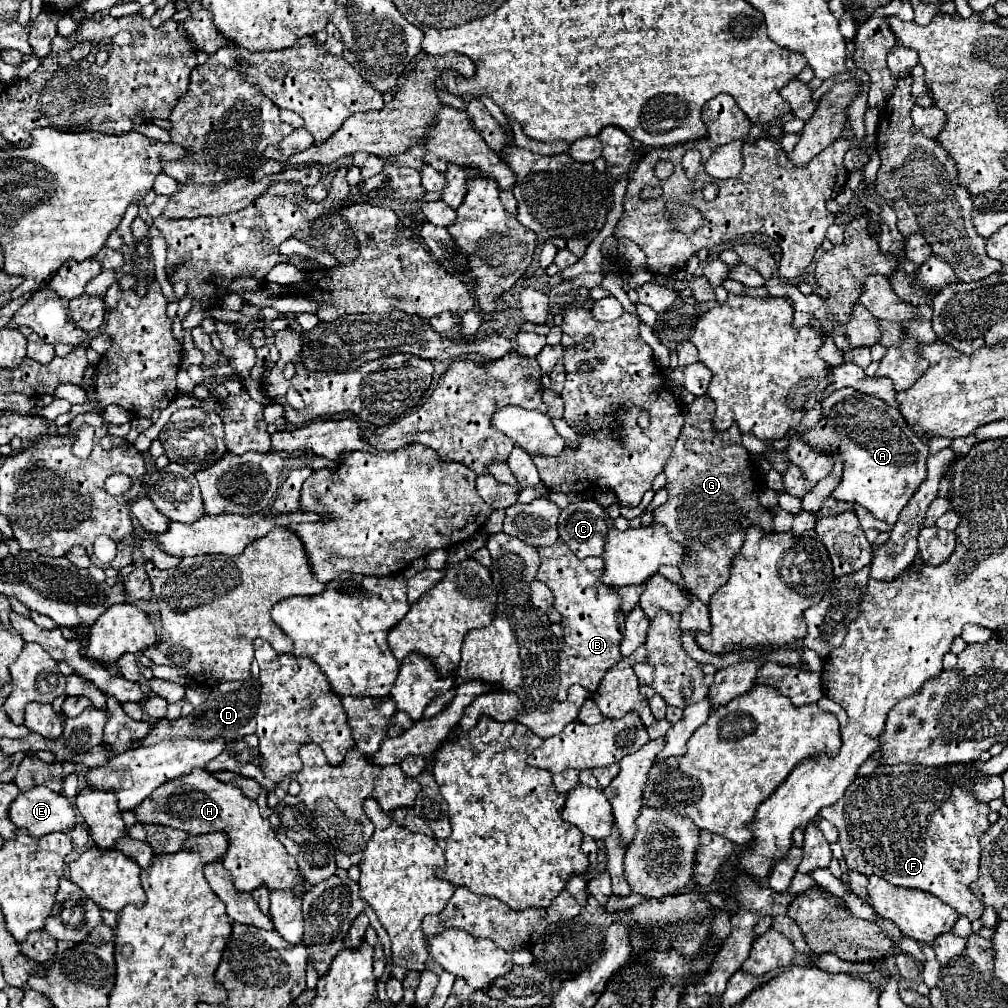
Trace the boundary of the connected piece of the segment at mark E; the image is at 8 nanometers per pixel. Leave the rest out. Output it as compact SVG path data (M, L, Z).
M45 786L21 792L9 806L9 820L39 838L49 832L67 832L75 826L75 812L69 800Z

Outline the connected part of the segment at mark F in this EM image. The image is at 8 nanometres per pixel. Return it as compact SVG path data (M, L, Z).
M877 766L871 776L857 778L839 802L823 808L819 816L837 826L839 844L849 870L857 870L865 876L877 874L895 886L925 890L949 904L959 916L971 922L981 918L985 906L975 898L969 886L979 878L979 838L989 828L989 806L985 802L975 802L969 792L963 792L945 768Z

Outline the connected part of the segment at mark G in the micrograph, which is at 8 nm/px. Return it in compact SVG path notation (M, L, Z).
M707 396L695 398L695 402L687 404L685 426L663 470L667 474L665 488L669 492L669 500L653 512L653 522L663 522L669 530L669 536L677 540L679 544L687 546L683 564L679 568L681 568L683 580L687 582L687 590L691 590L691 594L697 596L703 604L709 604L711 596L723 584L727 584L731 562L735 554L739 554L739 548L743 546L745 532L751 526L759 526L767 532L773 532L773 516L769 510L765 510L759 504L759 492L761 492L759 482L749 468L749 452L741 446L739 428L731 426L725 432L715 432L713 416L715 416L715 404Z

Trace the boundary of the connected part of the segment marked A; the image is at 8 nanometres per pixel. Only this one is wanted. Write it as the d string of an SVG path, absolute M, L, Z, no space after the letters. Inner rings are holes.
M841 388L841 390L831 392L831 396L823 400L821 422L809 432L805 432L803 438L817 450L829 450L835 456L845 458L843 480L835 488L833 498L865 506L877 520L883 520L887 524L897 522L899 512L907 506L911 496L917 492L921 482L927 478L929 446L921 438L915 438L915 434L911 434L911 428L907 426L907 422L903 422L903 416L899 414L897 408L869 394L861 394L853 388Z

